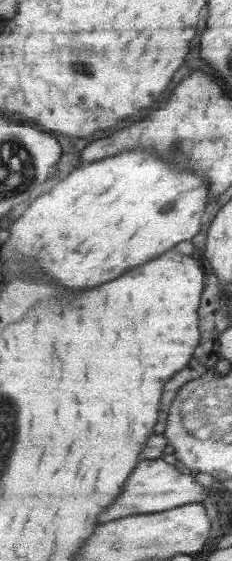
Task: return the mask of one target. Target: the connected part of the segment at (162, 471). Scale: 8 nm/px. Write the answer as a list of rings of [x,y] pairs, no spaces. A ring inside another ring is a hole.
[[[163,457],[140,461],[137,471],[134,471],[127,480],[127,485],[124,487],[125,493],[117,499],[117,503],[113,503],[101,514],[101,524],[135,515],[157,514],[188,503],[202,503],[208,499],[210,487],[199,485],[197,477],[190,475],[187,470],[180,471],[175,464],[163,461]]]

